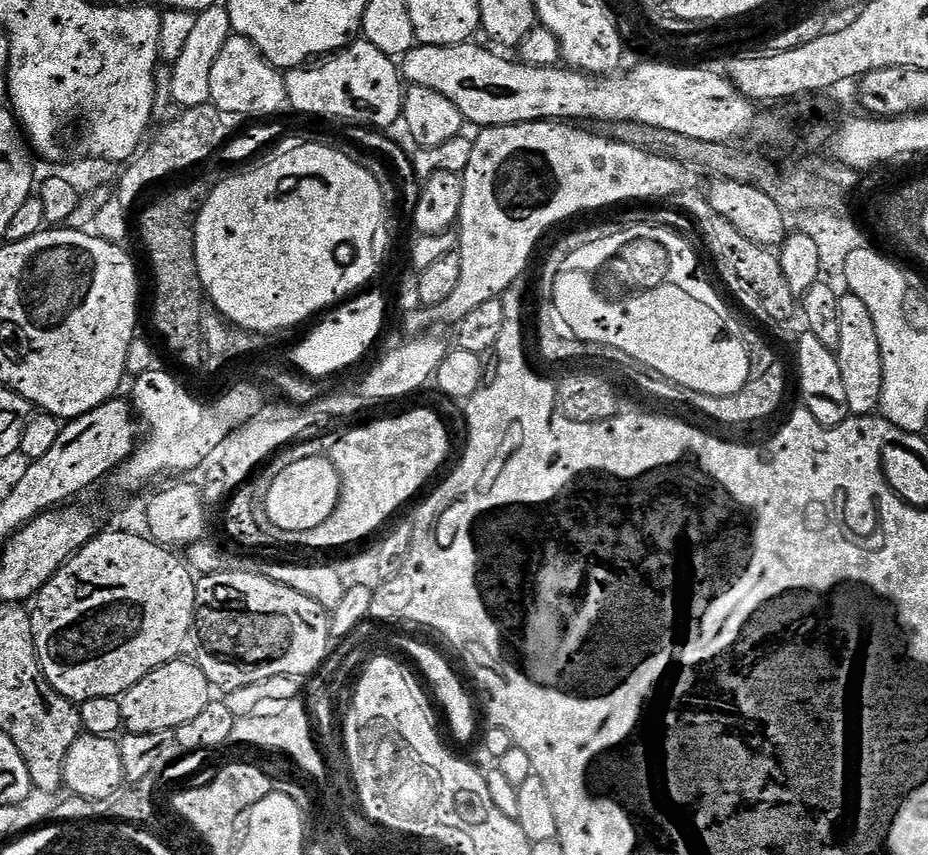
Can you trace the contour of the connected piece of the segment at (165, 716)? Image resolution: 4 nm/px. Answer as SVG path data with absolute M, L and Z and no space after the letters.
M177 658L155 668L146 678L142 678L130 690L119 697L122 706L124 728L128 732L150 734L151 732L171 732L181 728L190 718L198 718L202 710L213 699L214 689L199 663L192 664L185 658Z

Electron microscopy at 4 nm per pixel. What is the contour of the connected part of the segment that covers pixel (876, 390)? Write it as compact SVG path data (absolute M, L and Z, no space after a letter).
M847 292L840 297L841 337L835 349L838 370L842 370L842 383L846 385L846 402L852 416L871 416L880 407L882 394L882 353L878 346L876 329L870 310L858 296Z

